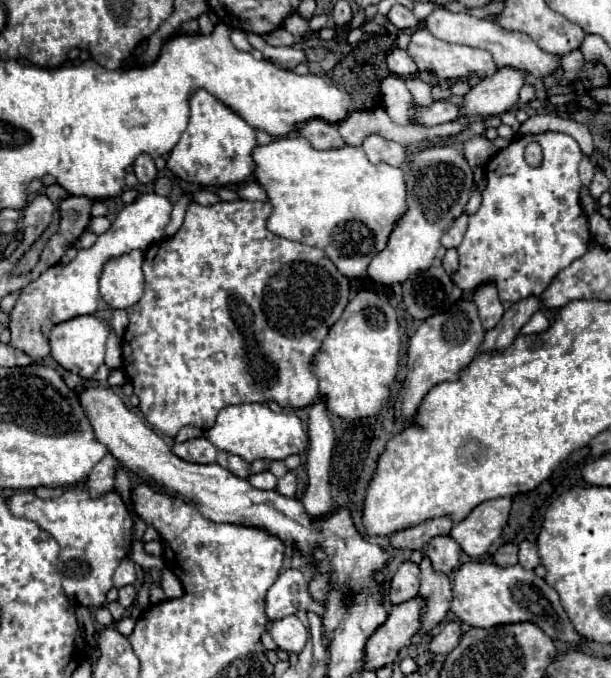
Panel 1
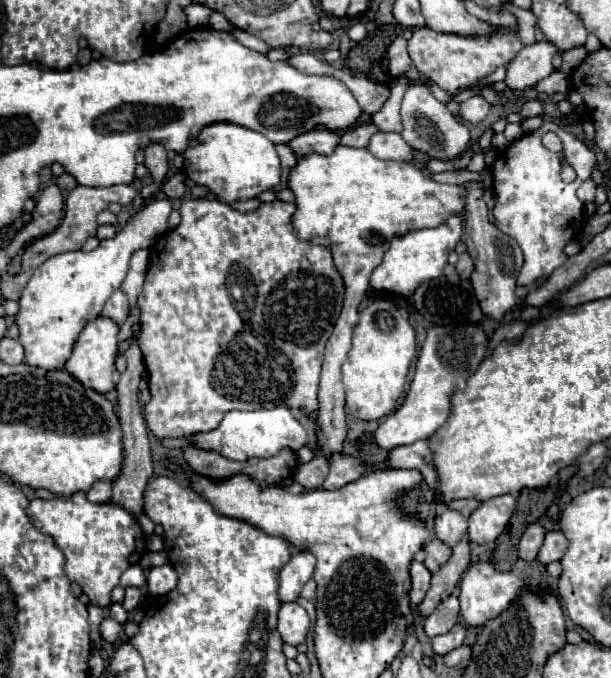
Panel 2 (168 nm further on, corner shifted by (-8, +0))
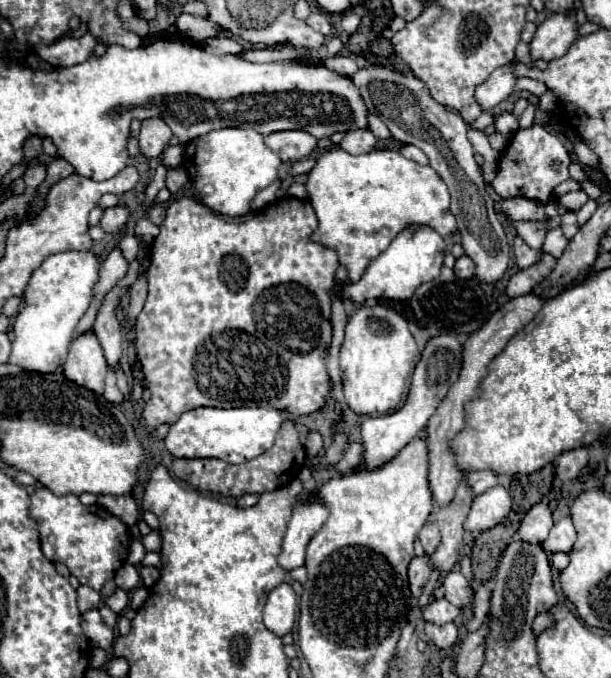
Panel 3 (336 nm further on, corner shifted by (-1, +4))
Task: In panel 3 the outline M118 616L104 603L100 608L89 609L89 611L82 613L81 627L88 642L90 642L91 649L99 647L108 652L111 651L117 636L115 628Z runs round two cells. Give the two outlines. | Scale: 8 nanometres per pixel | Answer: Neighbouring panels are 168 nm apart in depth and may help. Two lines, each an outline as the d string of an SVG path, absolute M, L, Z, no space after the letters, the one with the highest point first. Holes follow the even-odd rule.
M102 604L100 608L98 608L100 614L101 614L101 620L103 620L103 623L107 625L107 627L116 628L117 622L118 622L118 614L114 613L109 607L107 607L106 604Z
M98 608L89 609L81 615L81 627L84 635L90 642L90 648L99 647L106 651L111 651L113 642L117 636L117 630L112 627L107 627Z

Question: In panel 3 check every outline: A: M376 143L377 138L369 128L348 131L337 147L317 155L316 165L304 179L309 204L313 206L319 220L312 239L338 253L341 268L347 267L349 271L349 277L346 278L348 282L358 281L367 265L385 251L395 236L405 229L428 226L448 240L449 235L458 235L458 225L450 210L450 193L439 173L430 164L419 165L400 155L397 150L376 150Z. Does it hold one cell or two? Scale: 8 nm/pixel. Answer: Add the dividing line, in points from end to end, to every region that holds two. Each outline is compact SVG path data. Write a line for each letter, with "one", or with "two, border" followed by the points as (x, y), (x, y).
A: two, border (337, 147), (351, 154), (375, 150)

